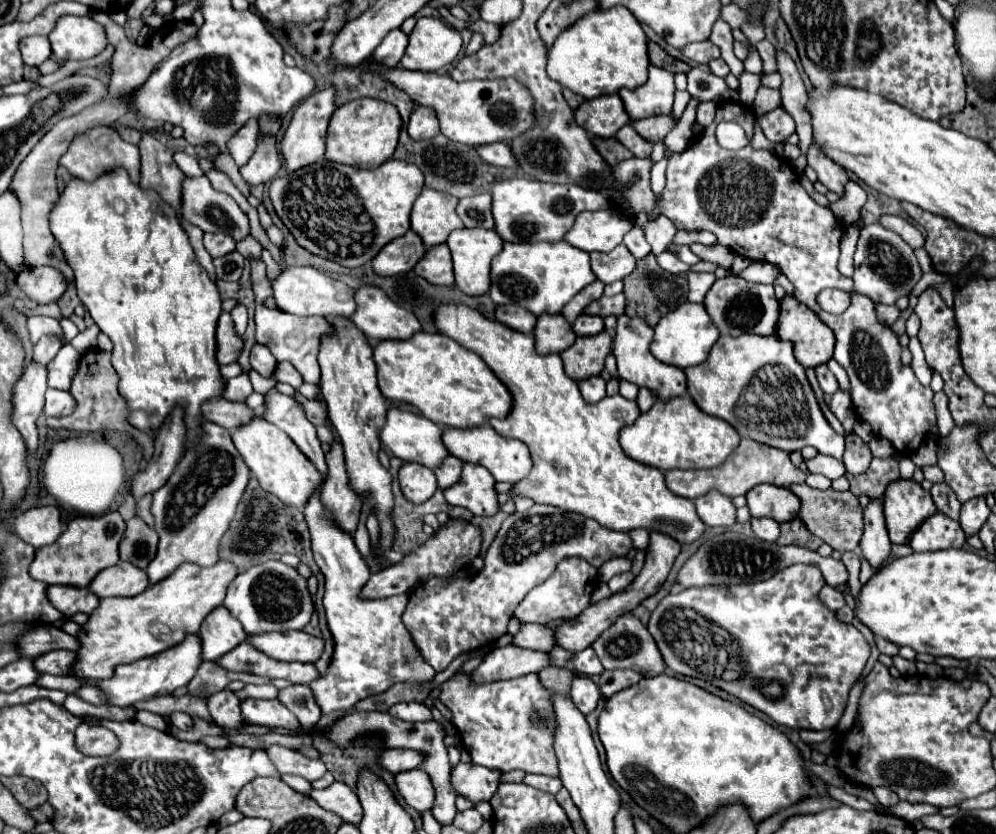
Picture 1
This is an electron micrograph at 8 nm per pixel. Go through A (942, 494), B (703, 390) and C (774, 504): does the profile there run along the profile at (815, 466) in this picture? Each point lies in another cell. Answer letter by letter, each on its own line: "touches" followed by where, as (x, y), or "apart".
A: apart
B: touches (829, 455)
C: apart

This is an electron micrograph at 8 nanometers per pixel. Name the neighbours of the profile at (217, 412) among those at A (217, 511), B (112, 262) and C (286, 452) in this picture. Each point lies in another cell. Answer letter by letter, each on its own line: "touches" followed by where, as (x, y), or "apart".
A: touches (217, 424)
B: touches (204, 403)
C: touches (244, 423)

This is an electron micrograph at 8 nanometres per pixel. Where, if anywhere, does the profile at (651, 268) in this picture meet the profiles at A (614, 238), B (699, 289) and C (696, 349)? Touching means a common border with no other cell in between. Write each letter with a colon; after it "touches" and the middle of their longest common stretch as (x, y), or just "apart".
A: apart
B: touches (687, 286)
C: touches (671, 310)

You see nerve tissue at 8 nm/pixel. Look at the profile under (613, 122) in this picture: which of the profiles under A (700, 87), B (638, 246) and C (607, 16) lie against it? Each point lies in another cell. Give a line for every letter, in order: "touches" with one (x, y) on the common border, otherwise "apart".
A: apart
B: apart
C: touches (601, 94)

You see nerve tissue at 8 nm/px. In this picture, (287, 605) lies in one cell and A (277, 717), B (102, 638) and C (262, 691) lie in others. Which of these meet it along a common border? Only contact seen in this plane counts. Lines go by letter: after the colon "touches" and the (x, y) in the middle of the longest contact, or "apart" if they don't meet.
A: apart
B: touches (227, 587)
C: apart

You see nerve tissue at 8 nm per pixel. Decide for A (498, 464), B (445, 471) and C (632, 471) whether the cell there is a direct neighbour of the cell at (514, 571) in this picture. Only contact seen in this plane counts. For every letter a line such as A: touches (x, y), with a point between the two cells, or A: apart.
A: apart
B: apart
C: touches (583, 515)

